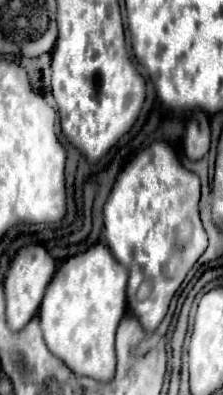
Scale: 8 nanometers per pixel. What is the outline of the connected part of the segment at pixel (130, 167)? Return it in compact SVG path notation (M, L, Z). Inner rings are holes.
M155 141L143 155L135 157L127 163L127 167L119 173L111 195L107 197L103 217L105 229L103 239L109 245L115 259L127 267L129 283L127 283L127 303L129 311L139 317L141 325L147 331L155 331L163 321L169 303L183 283L185 275L191 271L195 261L207 249L207 233L201 225L199 217L199 199L201 199L201 181L195 173L181 167L179 157L167 141Z

